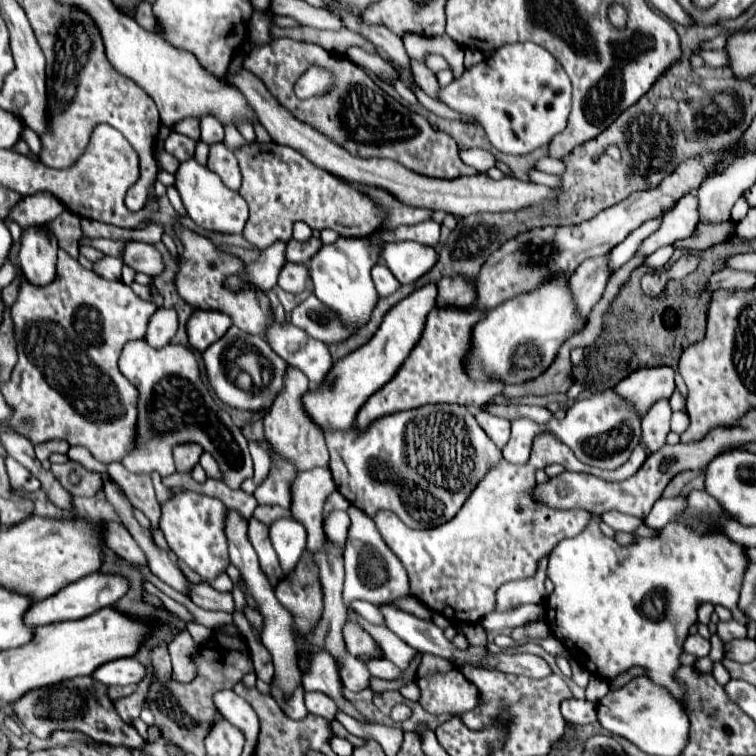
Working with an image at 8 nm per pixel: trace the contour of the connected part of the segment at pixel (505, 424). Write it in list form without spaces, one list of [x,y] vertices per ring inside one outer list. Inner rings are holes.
[[[480,410],[476,412],[476,422],[480,424],[480,428],[488,434],[488,438],[502,448],[506,444],[506,440],[510,438],[510,422],[506,418],[498,418],[498,416],[490,416],[488,412]]]

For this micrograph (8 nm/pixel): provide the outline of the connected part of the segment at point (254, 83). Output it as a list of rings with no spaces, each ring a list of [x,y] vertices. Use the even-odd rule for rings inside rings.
[[[238,70],[234,74],[226,72],[224,82],[234,86],[246,98],[246,102],[254,110],[258,122],[268,130],[268,134],[272,136],[274,142],[286,144],[290,148],[298,148],[298,152],[302,152],[312,164],[316,164],[318,168],[322,168],[334,176],[386,190],[402,204],[410,204],[414,208],[444,210],[454,216],[470,216],[476,212],[518,210],[518,208],[524,208],[530,204],[538,204],[544,198],[558,196],[558,190],[554,190],[554,188],[520,182],[520,180],[514,180],[508,176],[502,180],[492,180],[486,174],[462,176],[462,180],[432,180],[428,176],[418,176],[418,174],[410,172],[408,168],[402,168],[402,164],[398,164],[394,160],[362,160],[358,156],[350,156],[344,148],[338,148],[338,144],[334,144],[332,140],[326,140],[326,136],[322,136],[320,132],[314,132],[314,128],[310,128],[308,124],[302,124],[300,120],[290,116],[290,112],[286,112],[286,108],[282,108],[270,96],[270,92],[266,92],[266,86],[262,84],[262,80],[258,80],[252,72],[246,72],[246,70]]]

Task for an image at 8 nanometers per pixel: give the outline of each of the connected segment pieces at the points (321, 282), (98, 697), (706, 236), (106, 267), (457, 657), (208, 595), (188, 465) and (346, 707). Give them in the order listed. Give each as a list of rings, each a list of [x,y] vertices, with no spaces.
[[[338,238],[330,246],[322,246],[318,254],[310,260],[310,278],[314,284],[316,298],[328,306],[332,312],[336,312],[338,320],[344,326],[350,326],[354,330],[364,328],[370,322],[372,310],[378,302],[378,290],[374,288],[374,282],[370,278],[372,266],[378,262],[378,246],[370,244],[368,238]]]
[[[76,676],[72,680],[52,684],[46,688],[30,690],[20,700],[12,704],[12,710],[20,724],[28,728],[38,738],[50,738],[56,730],[72,730],[82,732],[94,742],[110,744],[110,746],[126,746],[126,748],[144,748],[144,740],[136,732],[134,726],[126,724],[108,696],[108,686],[94,680],[92,676]]]
[[[700,222],[692,236],[684,238],[684,240],[676,240],[672,246],[674,248],[688,248],[688,250],[708,250],[716,244],[720,244],[722,240],[726,240],[726,236],[734,230],[732,222],[722,222],[722,224],[710,224],[710,222]]]
[[[108,255],[93,264],[94,272],[106,279],[119,279],[122,268],[122,260]]]
[[[382,606],[380,608],[384,616],[384,624],[388,630],[392,630],[398,638],[402,638],[408,646],[412,646],[418,652],[428,652],[442,656],[454,664],[462,664],[462,660],[470,660],[470,664],[478,664],[478,654],[484,656],[486,648],[478,646],[468,646],[466,650],[454,648],[450,640],[446,640],[444,632],[432,624],[430,620],[416,618],[408,612],[404,612],[398,606]]]
[[[192,584],[190,600],[204,610],[214,610],[214,612],[220,610],[220,612],[228,612],[228,614],[234,614],[234,610],[236,610],[232,594],[216,592],[208,584]]]
[[[182,444],[174,448],[176,472],[192,472],[192,468],[198,464],[200,454],[202,454],[202,448],[198,448],[198,444]]]
[[[326,652],[312,654],[308,672],[302,676],[302,684],[305,691],[324,692],[334,700],[339,711],[361,723],[367,723],[343,695],[338,672],[334,668],[334,660],[330,660],[330,656],[326,656]]]

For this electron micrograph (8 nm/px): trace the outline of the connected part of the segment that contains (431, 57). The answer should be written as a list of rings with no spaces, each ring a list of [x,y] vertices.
[[[428,54],[426,60],[424,60],[424,64],[426,64],[432,72],[440,72],[440,70],[448,70],[448,68],[450,68],[448,62],[446,62],[442,56],[438,56],[438,54]]]

